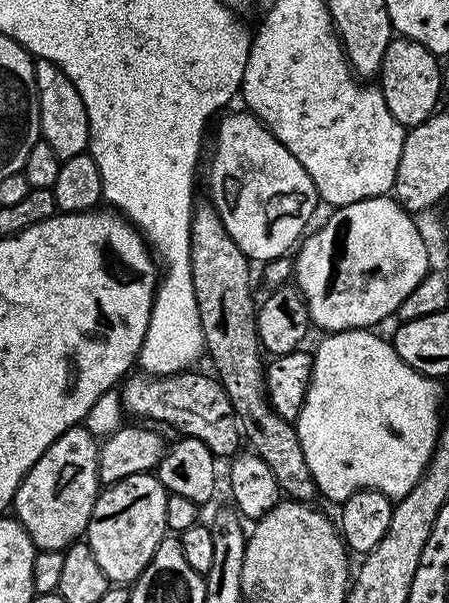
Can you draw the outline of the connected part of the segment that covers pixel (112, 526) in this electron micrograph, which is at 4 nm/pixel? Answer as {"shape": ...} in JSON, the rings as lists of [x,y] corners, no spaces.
{"shape":[[[153,471],[132,474],[115,484],[107,484],[99,491],[92,506],[92,518],[86,527],[84,542],[92,550],[100,570],[111,585],[130,586],[152,562],[156,546],[168,534],[168,493]]]}

